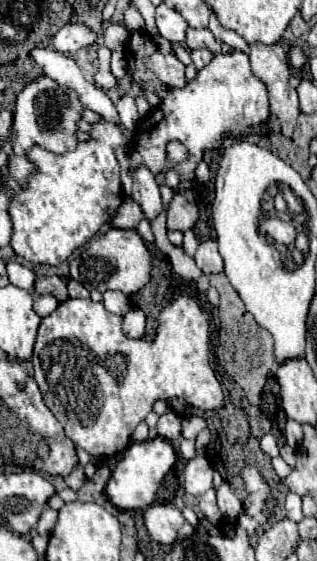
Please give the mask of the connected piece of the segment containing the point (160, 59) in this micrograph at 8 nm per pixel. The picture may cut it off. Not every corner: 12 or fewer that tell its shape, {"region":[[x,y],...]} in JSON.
{"region":[[156,51],[152,71],[168,87],[186,87],[186,65]]}

